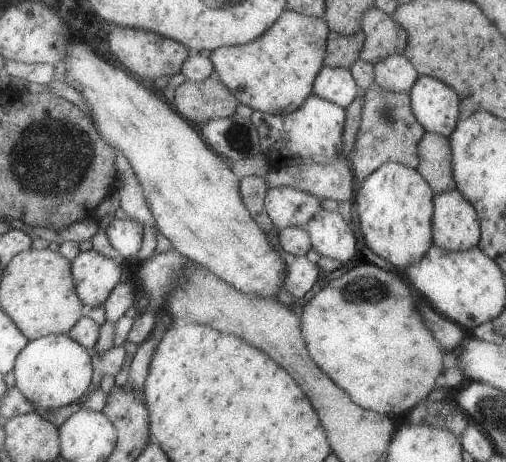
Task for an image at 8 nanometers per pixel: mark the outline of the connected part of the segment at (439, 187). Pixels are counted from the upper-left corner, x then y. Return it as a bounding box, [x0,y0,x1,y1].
[417,132,457,194]

